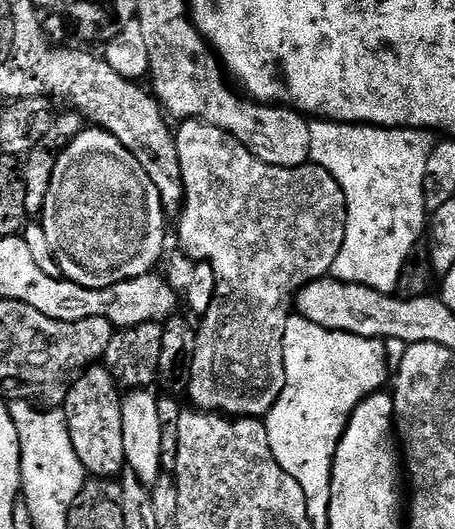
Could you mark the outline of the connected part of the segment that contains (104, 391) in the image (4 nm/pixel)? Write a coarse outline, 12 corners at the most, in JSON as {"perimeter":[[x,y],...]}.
{"perimeter":[[106,367],[67,391],[73,450],[88,477],[127,462],[123,401]]}

